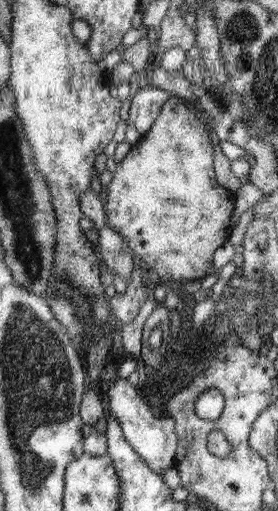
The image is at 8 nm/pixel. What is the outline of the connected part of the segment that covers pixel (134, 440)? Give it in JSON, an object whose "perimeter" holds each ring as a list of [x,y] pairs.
{"perimeter":[[[113,379],[111,387],[107,389],[107,415],[112,415],[122,426],[122,432],[131,447],[159,475],[170,465],[174,465],[175,455],[178,450],[178,439],[174,419],[155,419],[149,405],[137,395],[137,389],[127,379]]]}

